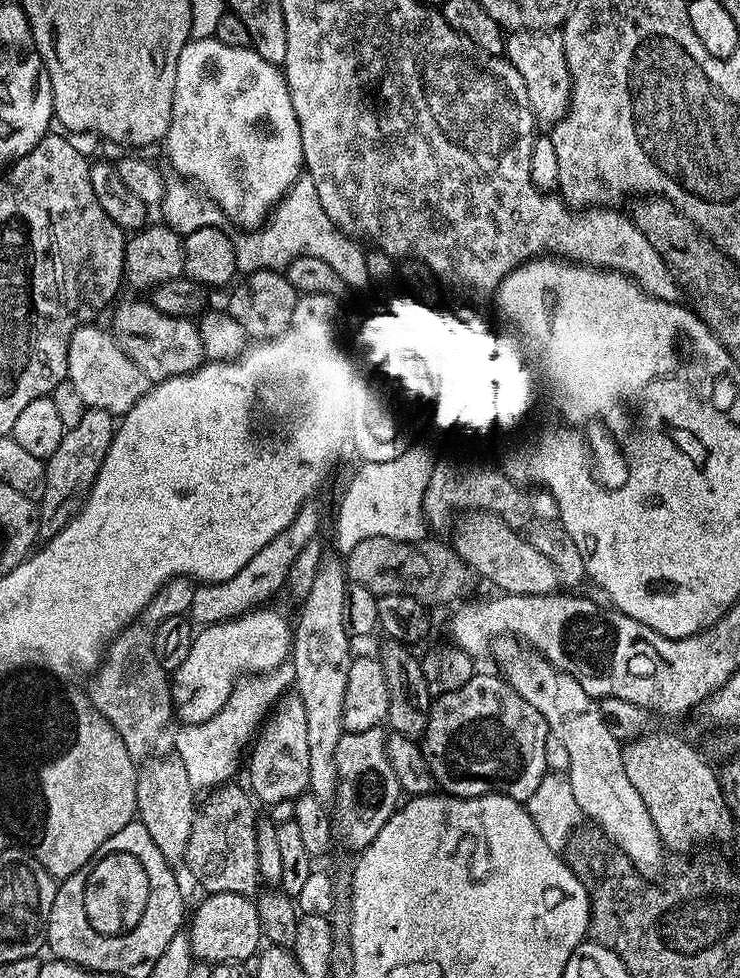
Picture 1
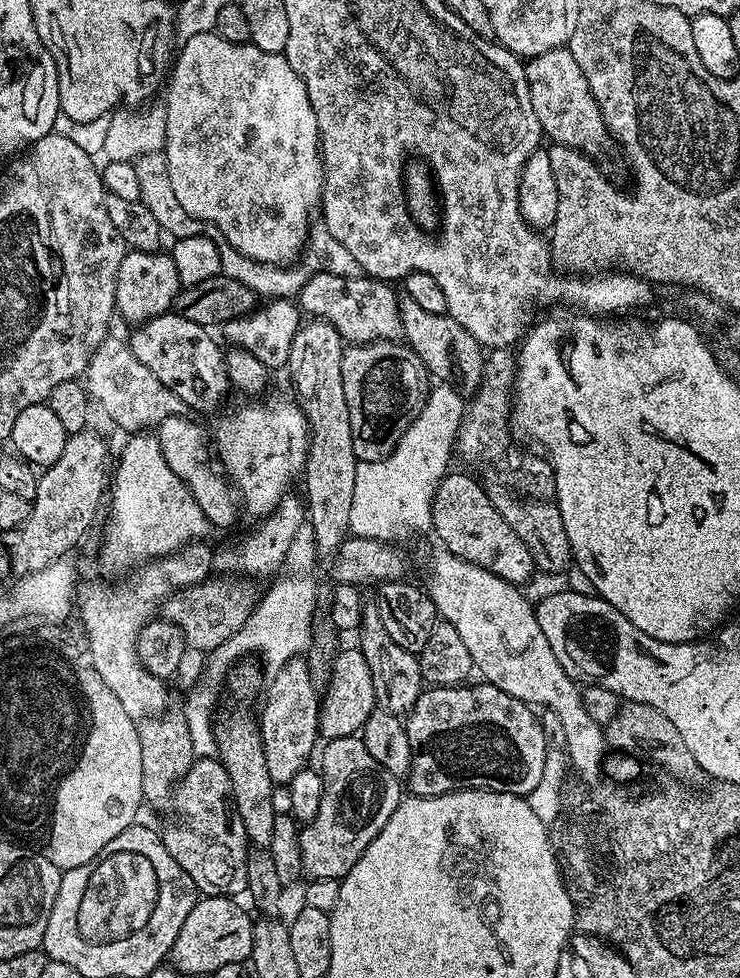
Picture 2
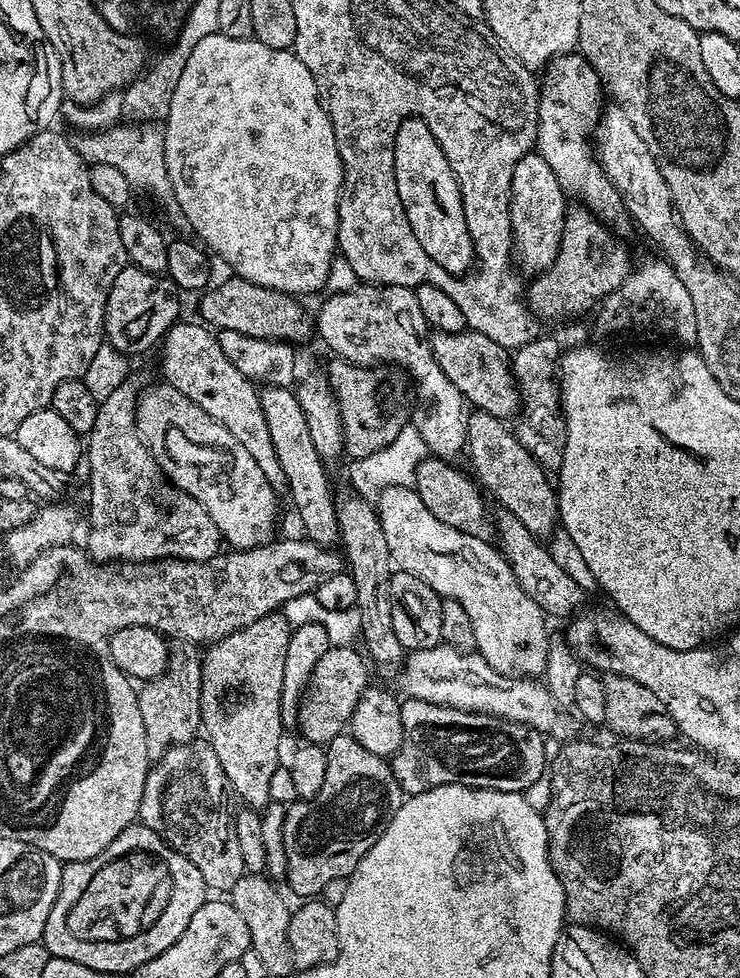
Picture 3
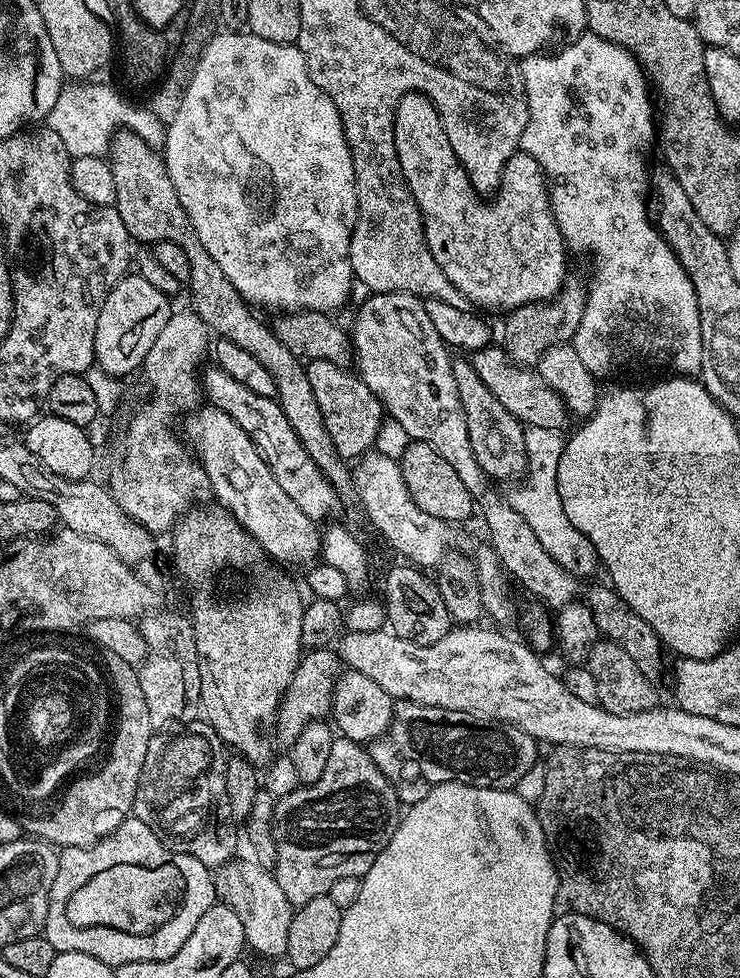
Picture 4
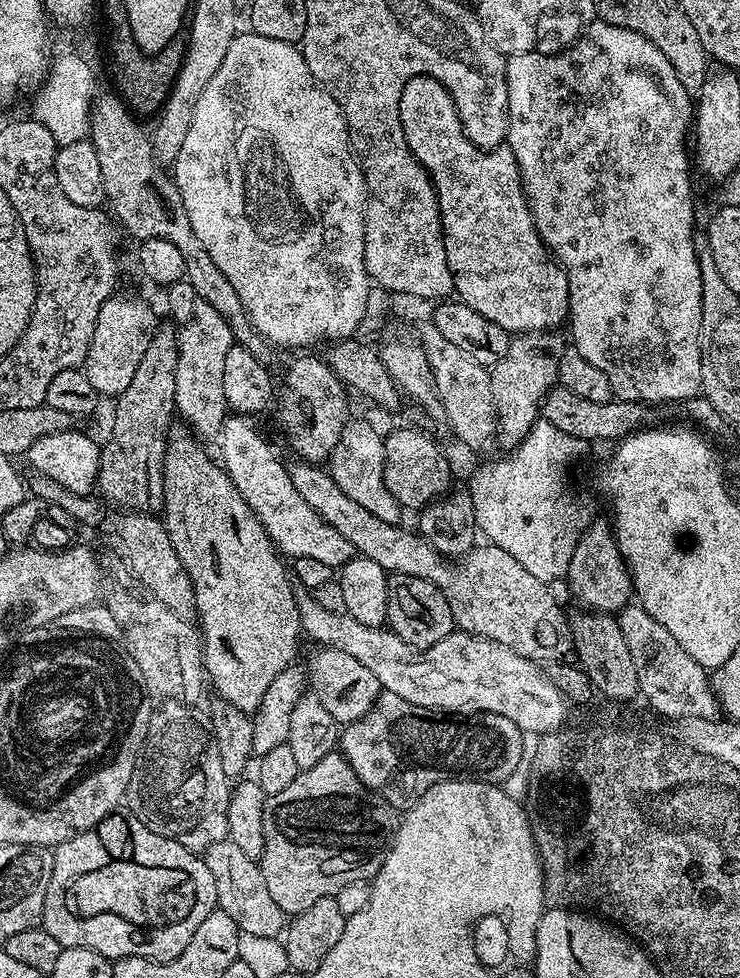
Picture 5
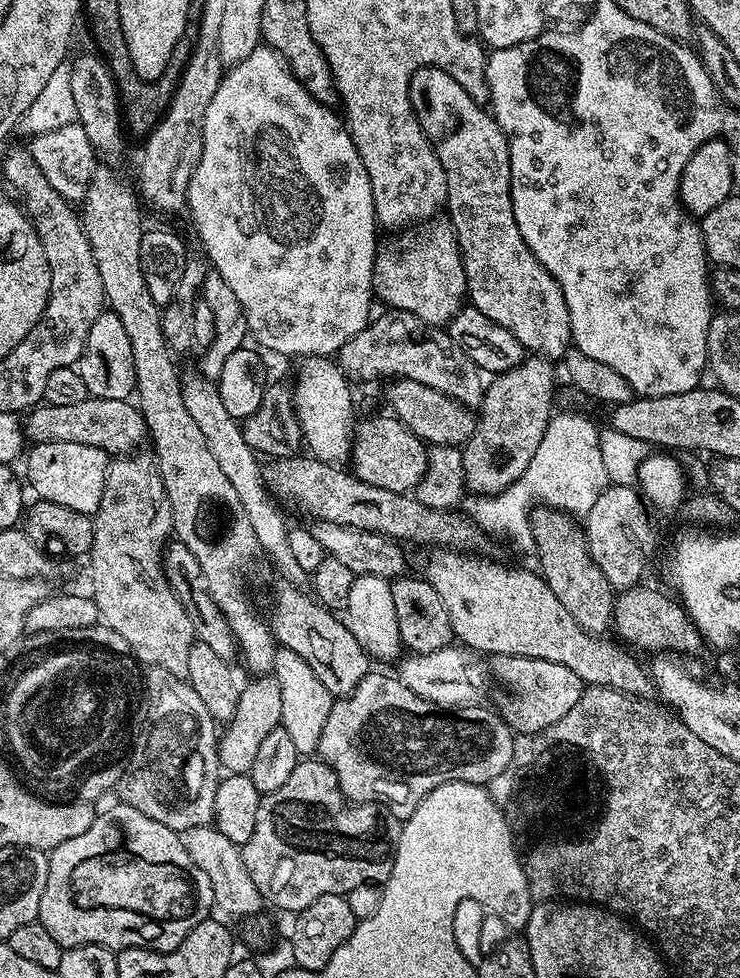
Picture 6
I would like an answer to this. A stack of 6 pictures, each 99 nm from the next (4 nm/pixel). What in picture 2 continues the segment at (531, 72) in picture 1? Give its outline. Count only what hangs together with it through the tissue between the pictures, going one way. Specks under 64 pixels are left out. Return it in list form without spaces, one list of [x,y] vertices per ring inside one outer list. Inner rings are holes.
[[[567,46],[555,48],[542,57],[542,64],[544,80],[532,78],[528,81],[530,102],[534,105],[534,114],[538,114],[541,133],[547,139],[549,136],[552,144],[562,144],[565,148],[583,150],[588,154],[602,151],[610,141],[604,115],[574,54],[570,54]]]

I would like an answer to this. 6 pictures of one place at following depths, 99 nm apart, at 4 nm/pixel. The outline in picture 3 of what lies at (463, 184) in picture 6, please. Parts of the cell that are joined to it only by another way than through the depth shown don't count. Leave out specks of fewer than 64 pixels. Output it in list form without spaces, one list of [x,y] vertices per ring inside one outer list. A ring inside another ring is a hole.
[[[409,118],[398,126],[398,134],[394,138],[394,178],[398,186],[398,198],[402,198],[402,206],[410,222],[410,230],[414,230],[414,238],[418,238],[422,250],[426,250],[426,254],[430,254],[430,258],[434,258],[434,262],[438,262],[442,270],[463,277],[473,267],[474,252],[472,239],[468,236],[468,227],[464,221],[460,183],[456,181],[454,170],[450,170],[450,162],[442,154],[442,146],[438,146],[434,134],[430,134],[426,122],[422,119]],[[533,150],[527,152],[514,166],[512,197],[510,198],[510,222],[512,223],[512,246],[514,260],[521,273],[539,274],[547,272],[558,254],[562,242],[562,226],[566,211],[566,193],[558,182],[554,170],[550,170],[546,158]]]

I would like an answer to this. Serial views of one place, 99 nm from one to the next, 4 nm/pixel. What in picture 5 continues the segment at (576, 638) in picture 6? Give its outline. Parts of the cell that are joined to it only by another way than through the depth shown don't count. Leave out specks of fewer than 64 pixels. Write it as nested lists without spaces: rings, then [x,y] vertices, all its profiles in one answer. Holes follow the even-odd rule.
[[[296,462],[296,465],[288,468],[288,473],[294,482],[294,490],[302,494],[306,506],[310,506],[328,525],[338,530],[338,534],[342,534],[342,538],[346,538],[359,555],[370,558],[370,562],[378,562],[378,566],[382,566],[389,574],[414,574],[414,578],[426,578],[426,582],[438,586],[446,602],[450,602],[452,623],[457,629],[469,632],[471,636],[481,636],[498,642],[527,660],[560,662],[573,655],[570,620],[567,615],[564,617],[555,594],[548,589],[551,587],[545,581],[534,578],[534,574],[530,574],[530,570],[525,570],[522,562],[518,562],[518,558],[506,554],[506,550],[502,550],[494,543],[484,542],[474,546],[469,552],[449,558],[445,553],[437,552],[436,547],[429,540],[425,540],[419,531],[407,532],[400,524],[382,522],[382,518],[374,518],[370,510],[358,506],[354,498],[346,498],[346,494],[338,490],[334,478],[329,476],[323,467]]]

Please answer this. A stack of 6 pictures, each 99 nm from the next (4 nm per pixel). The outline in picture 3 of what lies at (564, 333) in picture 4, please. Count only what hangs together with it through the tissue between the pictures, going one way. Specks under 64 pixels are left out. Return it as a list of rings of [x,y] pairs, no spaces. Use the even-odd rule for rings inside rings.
[[[572,206],[564,213],[562,242],[558,254],[547,272],[539,273],[533,284],[526,288],[528,309],[541,322],[547,320],[568,320],[571,316],[580,316],[611,294],[608,291],[608,268],[612,276],[627,278],[630,271],[628,252],[612,237],[607,223],[597,220],[589,208]]]

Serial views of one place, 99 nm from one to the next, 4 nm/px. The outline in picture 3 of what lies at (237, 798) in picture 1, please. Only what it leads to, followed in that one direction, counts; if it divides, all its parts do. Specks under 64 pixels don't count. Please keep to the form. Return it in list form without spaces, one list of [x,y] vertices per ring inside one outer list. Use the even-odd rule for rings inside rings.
[[[197,738],[188,744],[176,744],[169,748],[149,767],[146,786],[142,790],[139,823],[154,830],[168,843],[175,852],[181,852],[198,870],[202,870],[202,878],[209,889],[220,894],[231,893],[234,882],[246,875],[242,862],[242,850],[238,850],[238,838],[232,829],[233,813],[228,812],[228,796],[230,785],[222,770],[222,762],[218,762],[218,754],[208,745],[207,739]]]

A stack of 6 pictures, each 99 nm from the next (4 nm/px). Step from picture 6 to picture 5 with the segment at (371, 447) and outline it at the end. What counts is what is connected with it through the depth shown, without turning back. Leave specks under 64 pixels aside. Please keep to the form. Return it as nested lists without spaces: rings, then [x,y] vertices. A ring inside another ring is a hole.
[[[396,426],[384,437],[384,481],[386,490],[394,494],[401,509],[423,509],[434,500],[439,500],[453,487],[452,468],[444,452],[424,432]]]

